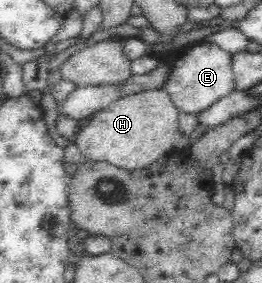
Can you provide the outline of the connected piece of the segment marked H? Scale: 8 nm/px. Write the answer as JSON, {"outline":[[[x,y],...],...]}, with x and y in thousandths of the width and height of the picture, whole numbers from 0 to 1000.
{"outline":[[[626,304],[592,314],[538,318],[439,353],[412,382],[393,382],[305,435],[286,473],[286,512],[321,565],[405,569],[473,601],[534,601],[595,572],[618,548],[649,537],[664,488],[679,473],[683,389],[656,360],[653,339]]]}

